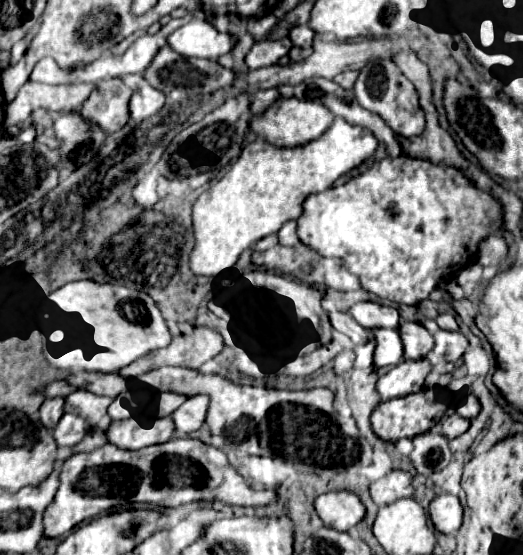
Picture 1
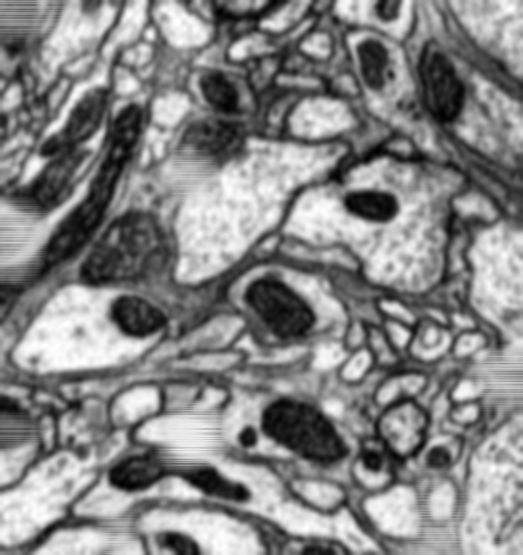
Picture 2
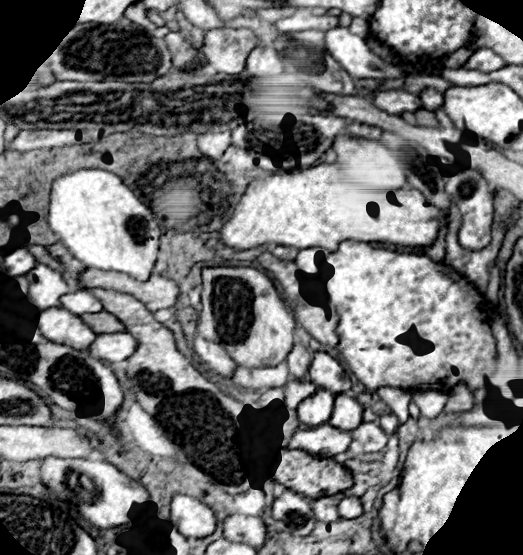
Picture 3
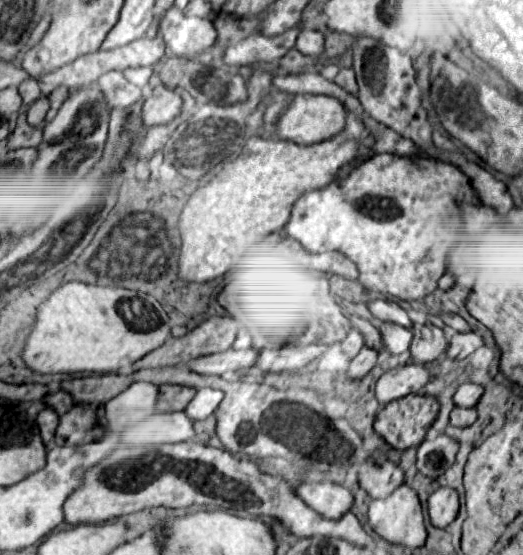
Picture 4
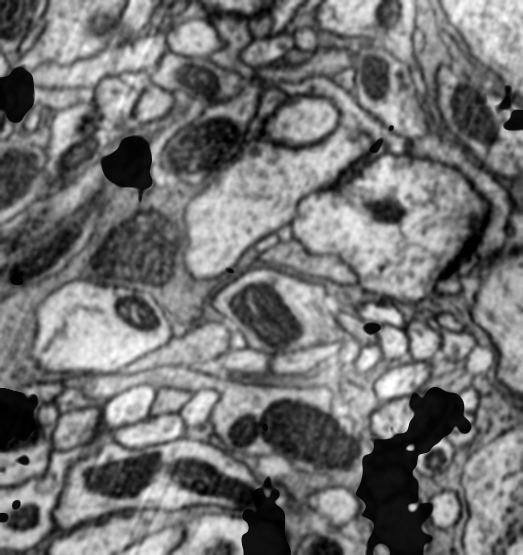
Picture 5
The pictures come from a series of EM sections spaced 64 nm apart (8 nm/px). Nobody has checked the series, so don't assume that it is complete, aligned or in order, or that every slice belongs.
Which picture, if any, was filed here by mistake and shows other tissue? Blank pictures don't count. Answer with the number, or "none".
none

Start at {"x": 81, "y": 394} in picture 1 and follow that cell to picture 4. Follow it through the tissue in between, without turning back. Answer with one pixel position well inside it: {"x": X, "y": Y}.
{"x": 61, "y": 402}

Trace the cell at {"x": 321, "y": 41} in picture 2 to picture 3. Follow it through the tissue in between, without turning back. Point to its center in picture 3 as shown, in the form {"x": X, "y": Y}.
{"x": 432, "y": 99}

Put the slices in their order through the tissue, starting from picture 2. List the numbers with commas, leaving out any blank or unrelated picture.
2, 4, 5, 1, 3

